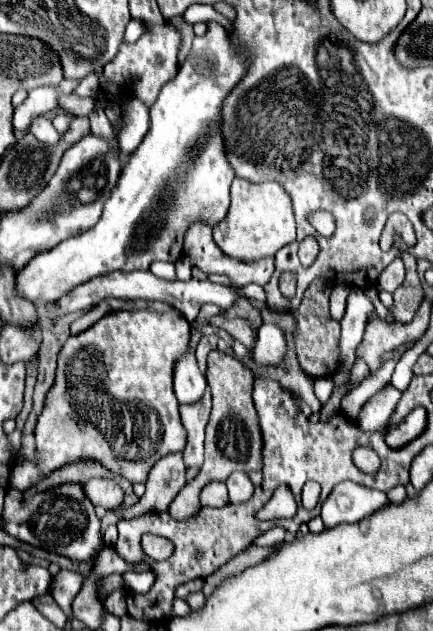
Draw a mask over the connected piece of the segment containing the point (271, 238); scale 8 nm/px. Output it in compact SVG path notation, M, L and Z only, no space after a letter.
M236 178L230 188L230 210L228 216L214 228L216 246L230 258L250 262L264 256L274 256L282 246L296 240L296 222L288 194L276 182L250 184L248 180Z

